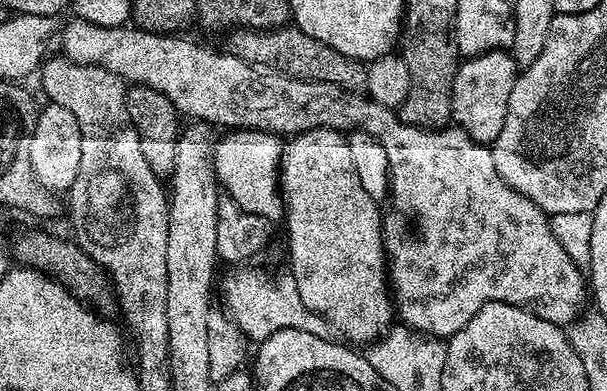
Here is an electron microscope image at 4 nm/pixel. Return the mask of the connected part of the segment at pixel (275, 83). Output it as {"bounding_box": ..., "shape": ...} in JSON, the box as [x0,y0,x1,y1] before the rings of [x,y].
{"bounding_box":[60,19,588,339],"shape":[[[73,19],[66,26],[61,26],[60,35],[62,31],[62,49],[60,49],[61,56],[65,57],[68,61],[75,61],[77,65],[95,65],[101,69],[107,69],[112,71],[117,77],[122,78],[123,81],[129,83],[130,85],[147,85],[152,87],[152,91],[160,91],[160,95],[164,95],[174,104],[174,108],[178,110],[179,114],[185,115],[186,113],[190,116],[190,119],[197,119],[202,123],[209,123],[211,126],[219,127],[218,125],[227,125],[225,128],[230,131],[245,131],[248,129],[258,129],[261,133],[272,133],[275,135],[283,135],[282,133],[289,134],[291,131],[301,131],[303,129],[337,129],[346,131],[351,127],[357,127],[361,132],[372,135],[372,139],[376,139],[376,143],[380,143],[380,147],[384,147],[384,155],[388,155],[388,171],[390,172],[390,192],[388,194],[388,206],[390,205],[390,210],[385,210],[382,213],[382,245],[386,249],[386,264],[388,266],[388,284],[392,290],[392,300],[394,303],[394,312],[396,314],[397,320],[401,322],[406,329],[413,331],[418,335],[429,335],[439,339],[449,339],[453,337],[456,331],[460,331],[464,327],[464,323],[468,323],[468,319],[472,319],[472,315],[476,315],[476,311],[480,311],[480,307],[484,307],[488,303],[508,303],[509,305],[518,305],[522,309],[528,309],[531,313],[536,314],[540,319],[544,319],[548,323],[559,327],[568,327],[572,322],[578,320],[580,314],[583,312],[584,306],[582,304],[585,301],[588,301],[588,287],[584,282],[583,272],[580,270],[580,267],[575,264],[574,260],[564,251],[564,247],[560,247],[560,241],[552,235],[552,229],[550,227],[550,217],[544,212],[540,207],[536,207],[536,203],[532,203],[532,199],[528,199],[524,195],[520,195],[512,187],[508,187],[508,183],[504,183],[504,179],[500,179],[500,175],[496,171],[496,163],[494,162],[494,154],[491,152],[487,146],[481,145],[479,141],[474,141],[471,137],[466,134],[460,128],[457,127],[447,127],[445,129],[421,129],[415,125],[405,125],[404,122],[398,117],[395,110],[384,107],[380,103],[376,103],[368,95],[363,95],[362,93],[349,93],[344,91],[344,87],[336,87],[336,83],[320,83],[319,81],[305,81],[304,79],[296,79],[295,77],[289,77],[283,73],[275,73],[273,69],[264,69],[256,65],[250,65],[246,61],[241,61],[239,57],[234,57],[230,53],[225,51],[219,51],[219,53],[213,53],[210,49],[205,49],[202,45],[197,45],[194,41],[189,41],[186,38],[186,35],[167,35],[164,33],[148,33],[144,29],[137,27],[121,27],[114,28],[112,26],[97,26],[96,23],[84,21],[81,19]]]}

